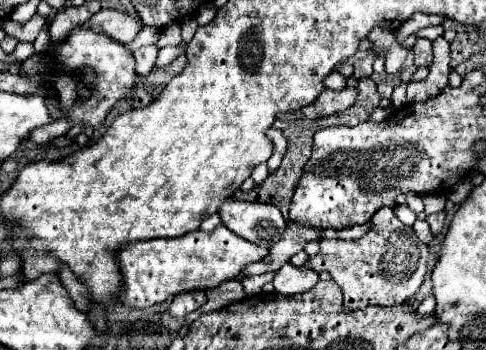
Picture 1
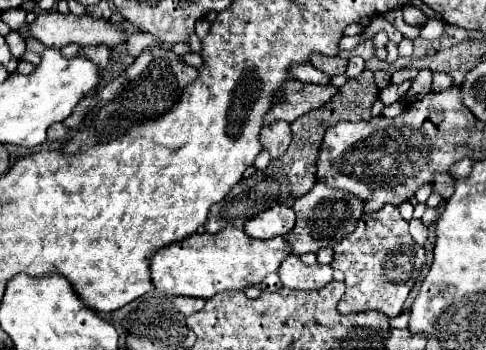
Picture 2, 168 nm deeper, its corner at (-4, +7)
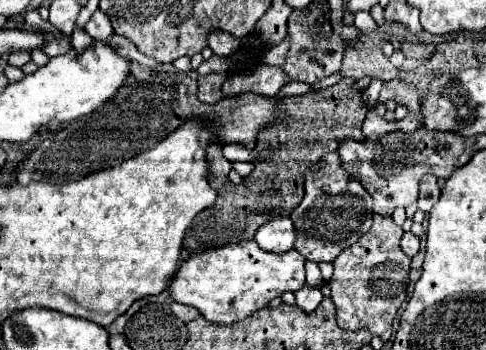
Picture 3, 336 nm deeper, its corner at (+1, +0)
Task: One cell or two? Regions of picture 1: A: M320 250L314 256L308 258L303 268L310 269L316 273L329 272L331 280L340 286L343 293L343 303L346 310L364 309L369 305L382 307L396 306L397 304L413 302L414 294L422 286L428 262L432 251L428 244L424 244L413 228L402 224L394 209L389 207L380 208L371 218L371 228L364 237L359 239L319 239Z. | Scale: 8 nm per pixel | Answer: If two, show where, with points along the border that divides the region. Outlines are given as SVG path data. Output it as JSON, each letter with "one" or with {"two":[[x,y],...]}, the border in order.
{"A":"one"}

